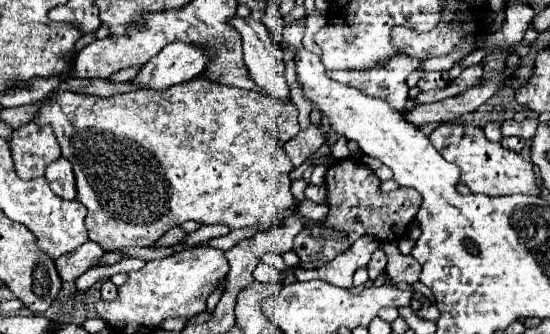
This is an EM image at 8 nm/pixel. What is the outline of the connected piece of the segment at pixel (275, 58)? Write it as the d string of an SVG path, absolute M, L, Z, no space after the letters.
M234 16L230 24L242 36L244 62L252 80L258 84L258 88L276 98L280 104L288 104L290 88L284 78L282 50L270 40L266 26L252 18L238 16Z

